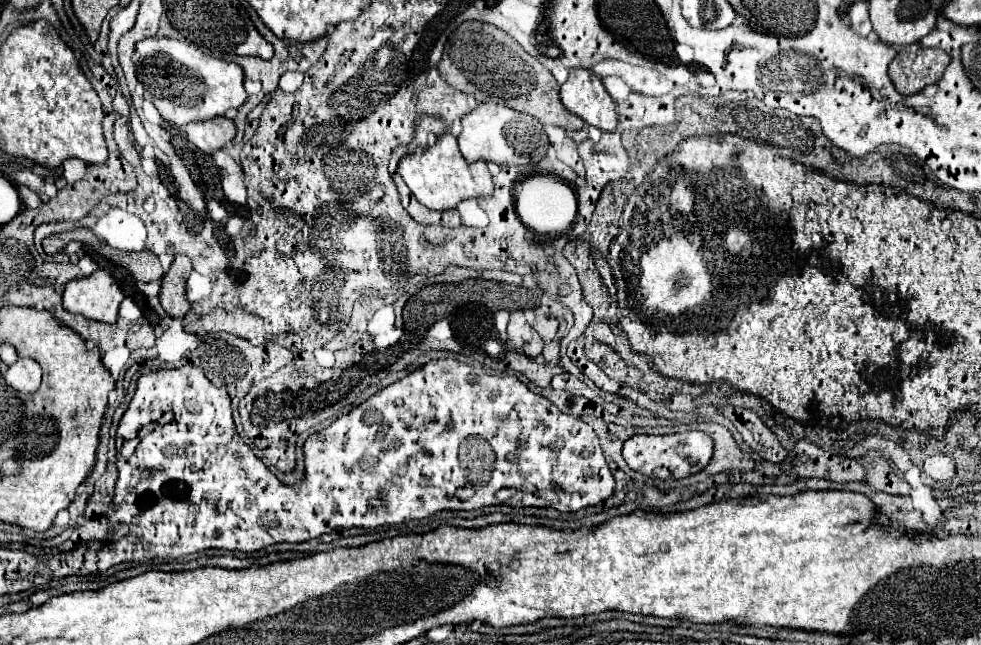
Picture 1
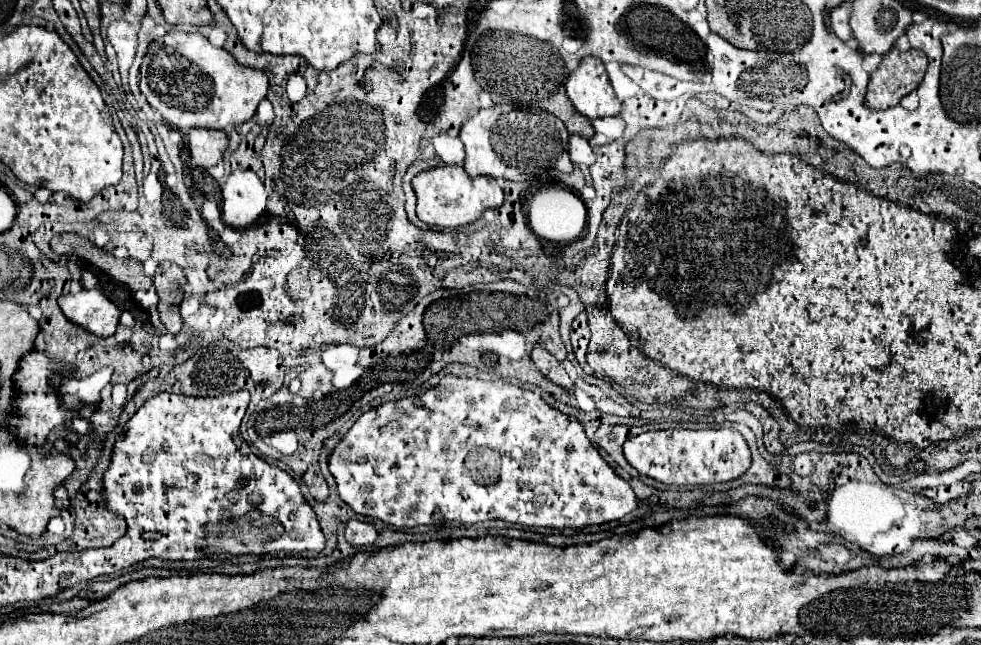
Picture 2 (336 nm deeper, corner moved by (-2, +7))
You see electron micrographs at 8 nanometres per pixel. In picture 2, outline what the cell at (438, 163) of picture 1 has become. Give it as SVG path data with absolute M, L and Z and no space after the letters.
M440 165L432 171L424 171L412 179L414 193L418 197L416 215L420 221L438 227L466 227L480 219L486 209L496 209L504 203L504 191L496 179L476 177L470 179L460 165Z

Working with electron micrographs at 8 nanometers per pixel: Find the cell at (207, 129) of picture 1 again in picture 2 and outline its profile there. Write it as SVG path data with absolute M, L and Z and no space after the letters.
M190 129L188 147L196 165L216 165L228 147L228 137L224 131Z

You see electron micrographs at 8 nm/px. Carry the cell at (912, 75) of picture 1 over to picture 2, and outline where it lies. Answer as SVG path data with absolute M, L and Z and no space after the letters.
M892 47L882 57L880 67L872 73L864 105L878 111L898 105L904 95L914 91L924 79L928 57L922 51L900 51Z

